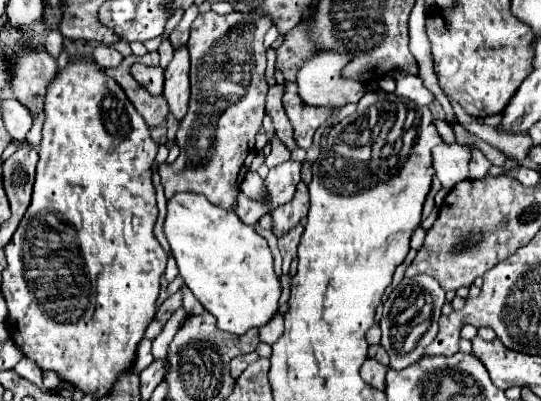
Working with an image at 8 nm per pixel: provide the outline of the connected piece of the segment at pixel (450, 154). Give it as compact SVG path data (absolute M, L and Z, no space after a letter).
M442 142L432 150L432 166L444 188L454 188L456 182L468 180L468 164L472 158L472 146L460 142Z

